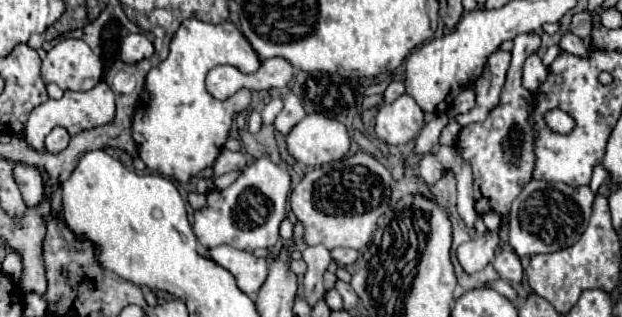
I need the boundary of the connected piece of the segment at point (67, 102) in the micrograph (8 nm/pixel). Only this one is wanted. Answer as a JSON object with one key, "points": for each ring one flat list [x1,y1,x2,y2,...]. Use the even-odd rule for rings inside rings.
{"points":[[103,81,101,85,95,85,91,91,65,91,61,99,47,99,43,105,39,105,37,109,31,111,23,137,29,147,43,153,45,151,43,141,51,133,51,129,57,125,65,127,71,135,77,135,81,131,109,125,109,123,113,123,113,119,115,119,115,95,109,89,109,85]]}

